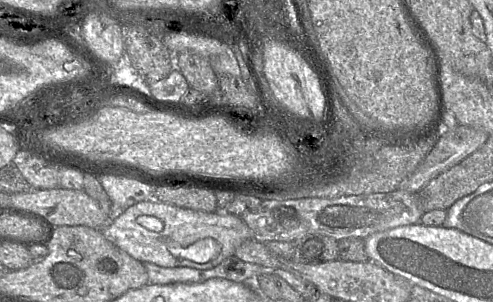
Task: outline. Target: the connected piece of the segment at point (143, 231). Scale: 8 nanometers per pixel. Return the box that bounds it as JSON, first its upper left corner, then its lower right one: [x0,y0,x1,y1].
[101,199,251,270]

